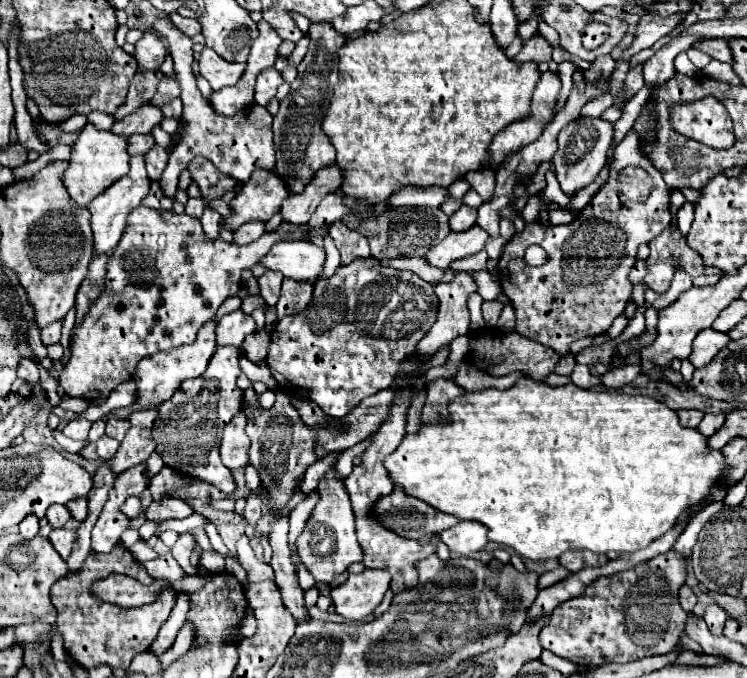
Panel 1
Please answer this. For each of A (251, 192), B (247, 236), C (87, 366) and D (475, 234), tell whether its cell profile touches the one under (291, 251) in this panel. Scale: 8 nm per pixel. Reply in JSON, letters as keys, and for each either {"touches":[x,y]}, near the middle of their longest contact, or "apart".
{"A":"apart","B":"apart","C":{"touches":[270,248]},"D":"apart"}

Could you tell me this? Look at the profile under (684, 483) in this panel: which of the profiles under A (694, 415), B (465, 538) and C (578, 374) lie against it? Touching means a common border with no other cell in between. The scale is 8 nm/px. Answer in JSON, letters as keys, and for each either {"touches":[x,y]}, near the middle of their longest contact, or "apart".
{"A":{"touches":[682,424]},"B":{"touches":[479,522]},"C":{"touches":[579,386]}}

